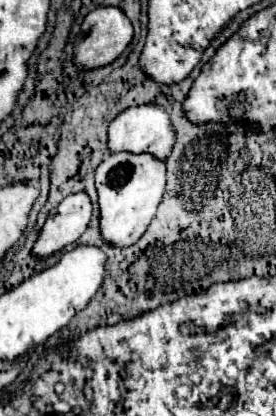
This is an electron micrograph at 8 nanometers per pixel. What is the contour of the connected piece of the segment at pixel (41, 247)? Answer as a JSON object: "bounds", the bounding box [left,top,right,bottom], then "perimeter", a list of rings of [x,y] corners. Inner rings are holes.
{"bounds":[33,192,93,258],"perimeter":[[[77,192],[67,196],[47,218],[39,240],[33,246],[33,254],[39,258],[47,258],[65,246],[79,240],[85,228],[91,222],[93,204],[85,192]]]}

